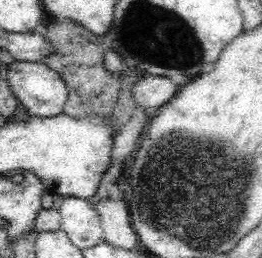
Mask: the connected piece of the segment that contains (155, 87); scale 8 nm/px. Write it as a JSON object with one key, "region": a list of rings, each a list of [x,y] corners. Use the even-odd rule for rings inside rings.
{"region":[[[142,75],[130,85],[135,104],[150,114],[171,101],[179,89],[168,77],[157,75]]]}

